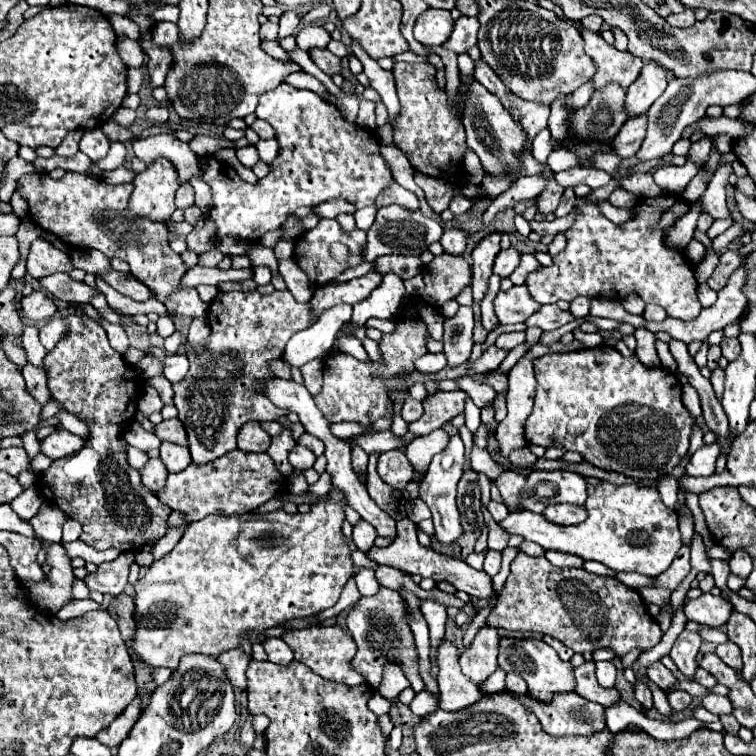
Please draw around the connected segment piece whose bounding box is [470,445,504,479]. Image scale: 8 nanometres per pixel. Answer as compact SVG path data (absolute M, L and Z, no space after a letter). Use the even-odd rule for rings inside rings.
M472 445L470 465L472 465L474 471L484 473L488 479L496 479L496 475L500 475L504 471L504 467L500 467L500 465L494 463L494 459L490 457L490 453L486 449L480 449L476 445Z

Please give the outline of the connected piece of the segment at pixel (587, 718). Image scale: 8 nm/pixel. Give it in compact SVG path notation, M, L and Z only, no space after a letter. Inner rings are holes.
M578 693L574 695L556 695L552 703L536 703L536 699L528 699L528 695L518 697L524 707L536 713L542 721L542 727L548 735L564 737L564 735L594 735L604 731L606 717L604 707L600 703L592 703L582 699Z

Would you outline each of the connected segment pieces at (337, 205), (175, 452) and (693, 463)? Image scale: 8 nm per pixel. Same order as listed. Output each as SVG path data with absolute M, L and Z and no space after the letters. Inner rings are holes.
M334 197L334 199L328 199L316 207L312 207L312 211L318 215L318 217L328 217L328 219L336 219L340 213L354 213L356 207L348 201L344 201L342 197Z
M164 441L160 445L160 459L164 461L164 465L170 473L182 471L184 467L188 467L188 463L192 463L192 459L188 455L188 447L178 445L178 443L170 443L170 441Z
M712 443L712 445L702 445L688 461L686 465L686 475L692 477L710 477L716 469L716 459L720 455L720 443Z

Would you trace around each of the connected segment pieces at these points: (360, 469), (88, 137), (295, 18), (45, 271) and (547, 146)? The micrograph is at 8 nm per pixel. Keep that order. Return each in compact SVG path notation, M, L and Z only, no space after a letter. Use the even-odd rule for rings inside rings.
M354 445L354 447L352 447L352 467L356 467L356 475L358 475L360 479L366 477L366 465L368 465L368 455L366 455L366 451L364 451L362 447Z
M96 127L96 129L84 131L84 137L80 141L80 151L86 153L92 161L98 161L98 159L106 157L108 149L110 149L110 141L102 133L102 129Z
M296 9L284 11L284 13L280 15L280 33L278 33L278 39L292 35L292 33L294 33L294 29L298 27L300 19L302 19L302 17L300 17L300 13L298 13Z
M36 239L32 241L30 255L26 259L26 269L34 279L42 279L44 275L70 273L74 267L70 257L60 249L56 249L50 241Z
M542 129L542 131L534 137L534 157L536 157L540 163L546 163L550 151L552 151L552 135L550 135L550 129Z

